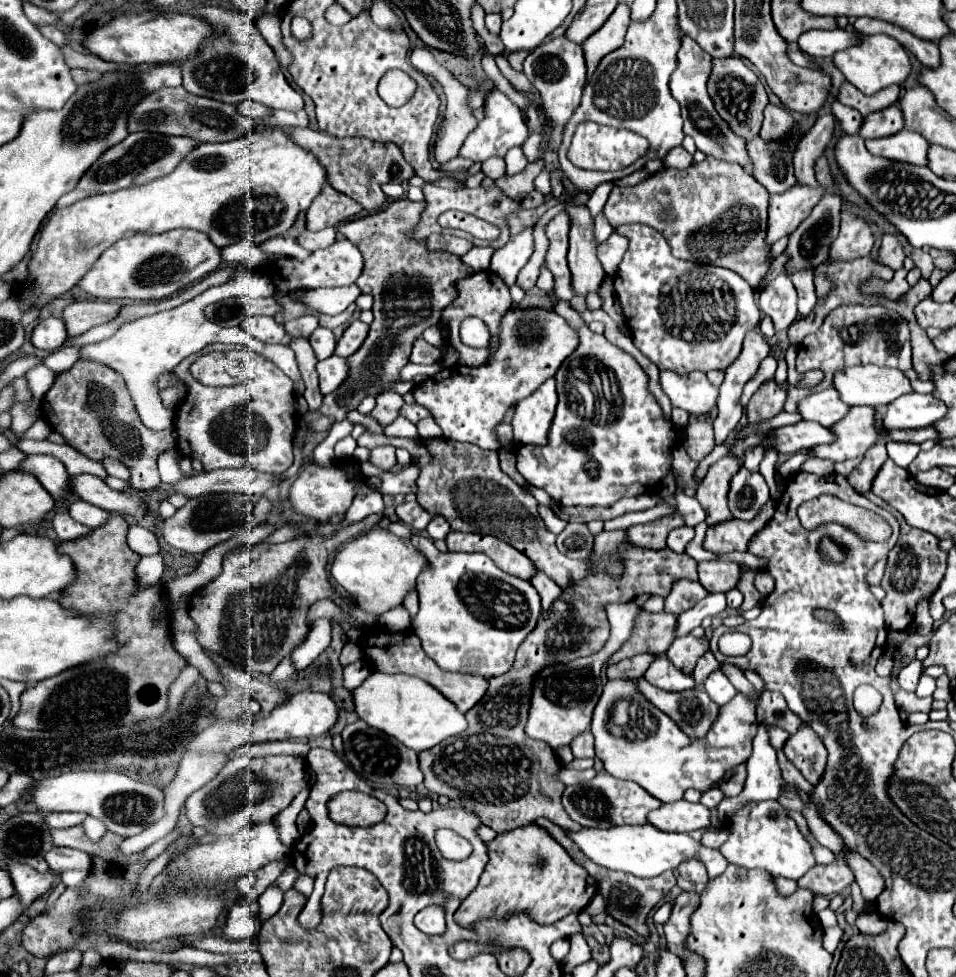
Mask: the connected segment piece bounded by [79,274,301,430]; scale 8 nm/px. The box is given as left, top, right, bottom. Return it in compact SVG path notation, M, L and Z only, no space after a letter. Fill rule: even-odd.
M247 274L247 276L239 276L235 280L229 280L225 284L213 286L209 290L205 290L203 294L195 296L193 300L171 308L171 310L163 310L151 316L143 316L139 320L127 322L123 324L111 338L95 342L95 344L87 344L79 350L79 358L83 360L95 360L103 366L109 366L111 370L119 372L131 392L131 398L137 406L137 414L141 418L141 422L151 428L151 430L165 430L173 426L173 412L167 410L161 402L159 396L159 386L157 386L157 378L163 372L173 372L173 368L185 360L187 356L203 350L207 344L213 342L221 342L221 344L243 344L249 346L251 350L255 350L257 354L269 358L271 362L275 362L289 378L293 378L293 382L301 382L301 374L299 374L299 366L295 360L295 352L289 346L281 346L281 344L263 344L255 338L251 338L243 328L219 328L217 324L209 322L203 316L203 308L211 302L219 302L231 296L273 296L275 294L275 286L269 284L271 280L261 276L261 274Z

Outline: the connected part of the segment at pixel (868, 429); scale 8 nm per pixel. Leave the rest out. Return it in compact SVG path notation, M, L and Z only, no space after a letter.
M853 406L849 414L831 430L837 434L837 440L813 448L813 452L817 458L829 458L833 462L863 456L879 438L889 438L889 430L877 426L873 406Z

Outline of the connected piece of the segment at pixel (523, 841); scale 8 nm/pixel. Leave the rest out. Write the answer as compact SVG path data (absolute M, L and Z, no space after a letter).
M537 824L499 834L487 848L489 864L483 880L455 912L455 922L461 928L473 928L485 918L503 920L519 912L525 912L537 924L553 924L571 912L581 912L597 894L597 882L591 884L587 870L575 864L559 842Z

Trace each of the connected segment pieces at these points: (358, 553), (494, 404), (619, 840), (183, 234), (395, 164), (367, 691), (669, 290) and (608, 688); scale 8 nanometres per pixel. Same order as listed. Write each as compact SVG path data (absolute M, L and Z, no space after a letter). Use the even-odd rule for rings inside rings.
M375 526L371 532L357 536L347 542L335 556L331 564L331 576L359 602L361 610L373 616L397 608L403 604L403 598L415 590L419 572L427 568L423 552L415 550L409 538L399 538L389 530Z
M513 308L501 322L499 350L489 364L479 368L451 366L449 372L439 372L417 384L413 398L431 412L445 438L469 442L483 450L499 450L501 442L495 428L503 422L507 410L513 408L517 400L535 392L547 378L553 378L577 344L577 334L553 310Z
M645 824L645 826L613 826L607 830L601 828L583 828L581 832L569 832L569 838L591 858L595 864L605 866L609 870L623 870L635 874L639 878L653 878L659 876L661 870L675 870L683 861L697 858L705 864L709 872L709 880L723 874L727 868L727 860L719 850L707 848L701 842L693 840L689 834L677 832L659 832L659 828Z
M167 230L161 234L133 234L127 238L121 238L113 246L109 246L91 266L91 270L79 280L79 288L99 300L161 300L167 298L183 288L187 288L193 282L199 282L203 276L215 272L221 264L221 250L211 244L209 236L205 232L195 230Z
M283 128L299 146L309 148L319 162L327 168L327 178L333 188L343 194L351 194L365 210L375 212L389 204L389 196L381 190L383 184L389 182L407 182L415 176L415 170L399 152L399 146L391 142L373 142L373 140L359 140L359 138L335 138L325 132L315 132L311 128Z
M373 672L359 688L353 690L353 702L361 720L389 736L395 736L407 748L417 752L433 748L441 740L457 736L467 728L465 716L455 708L451 700L447 700L425 680L407 674Z
M625 224L617 230L617 234L629 240L629 248L613 282L623 316L631 330L633 344L653 364L657 364L659 370L673 370L677 374L687 374L693 370L725 370L731 362L735 362L747 332L755 330L761 320L761 312L753 300L753 288L731 270L707 264L691 264L671 256L667 240L663 240L663 236L649 226Z
M609 680L603 688L599 704L595 706L591 732L595 736L595 754L601 758L611 776L641 784L641 788L661 802L675 802L681 800L689 788L699 792L709 790L723 780L729 770L747 762L751 756L755 726L755 706L743 694L737 694L729 704L721 706L719 718L713 722L707 736L693 740L687 738L659 708L655 708L649 700L643 700L643 696L635 692L635 684L631 680ZM621 700L629 702L629 722L623 724L623 734L615 736L611 732L611 720L613 710Z

